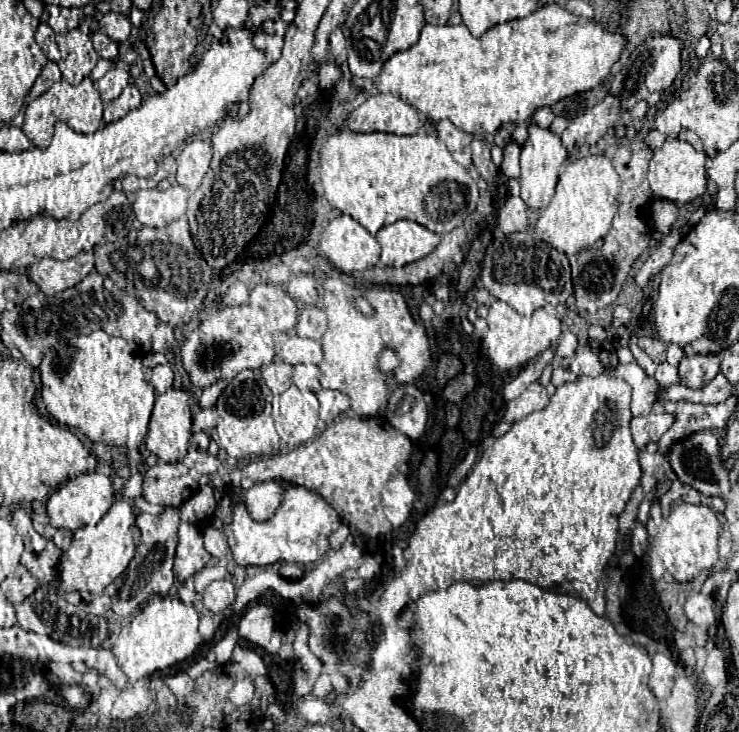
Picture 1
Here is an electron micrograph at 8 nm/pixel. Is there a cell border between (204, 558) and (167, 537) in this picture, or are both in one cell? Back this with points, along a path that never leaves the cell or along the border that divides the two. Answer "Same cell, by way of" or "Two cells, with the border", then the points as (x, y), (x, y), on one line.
Two cells, with the border (176, 578), (175, 572), (173, 571), (173, 567), (174, 558), (176, 555), (176, 546), (178, 545), (178, 528), (180, 522)

